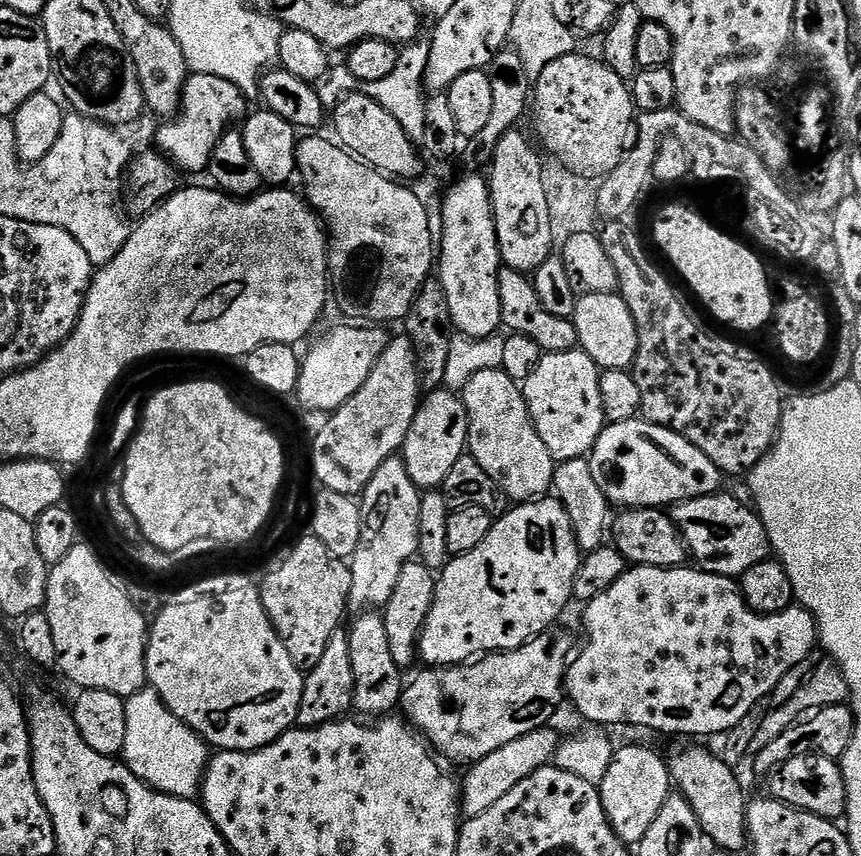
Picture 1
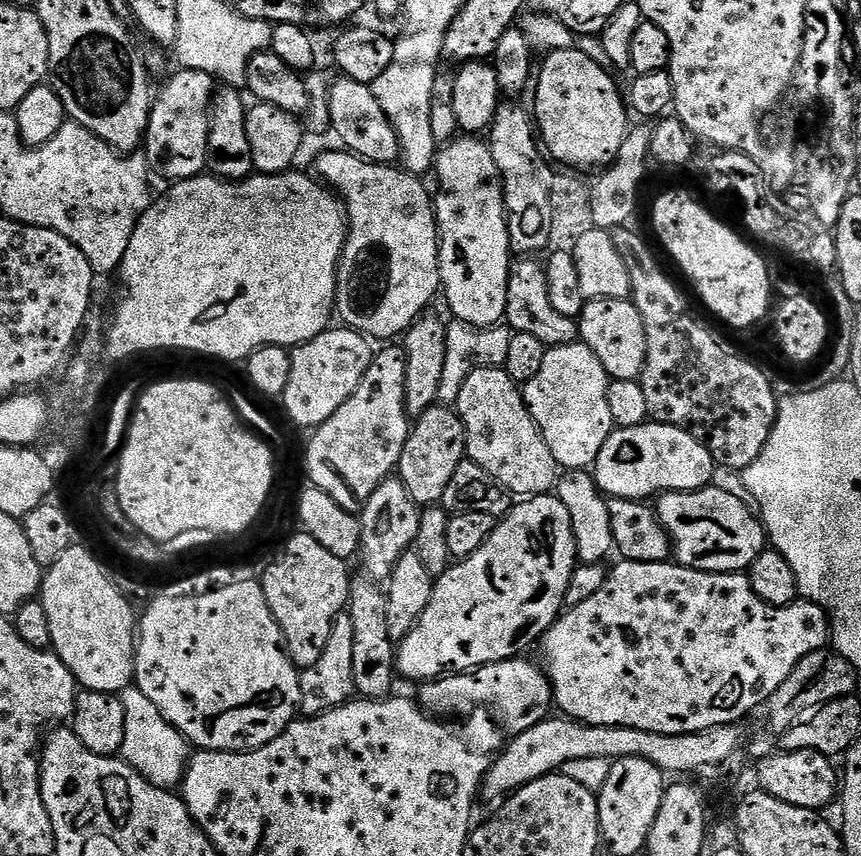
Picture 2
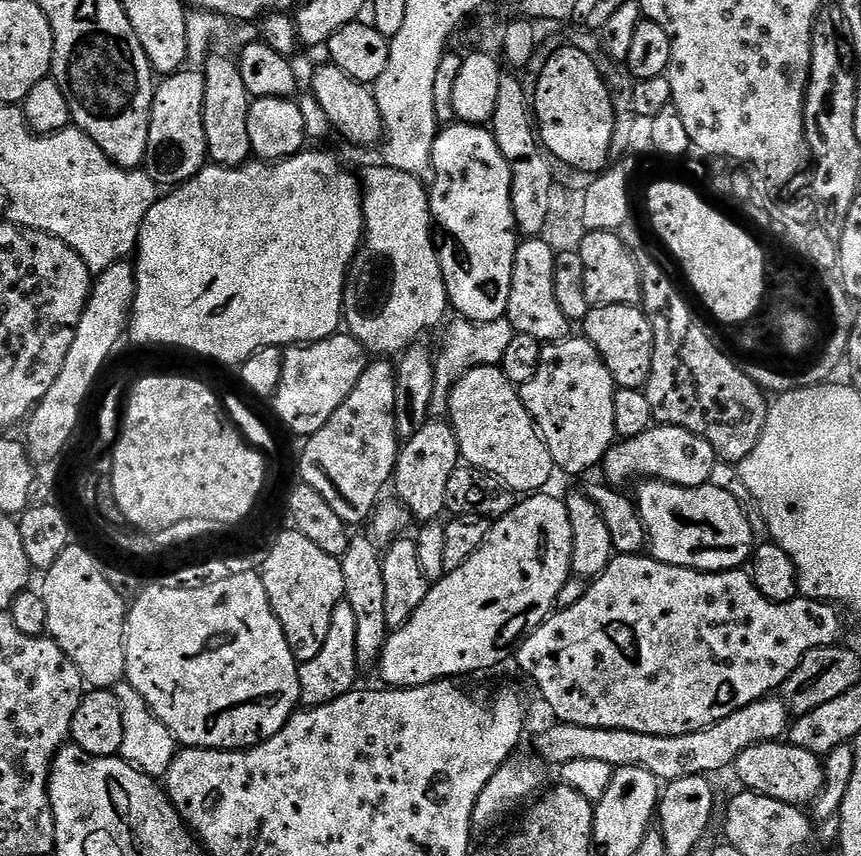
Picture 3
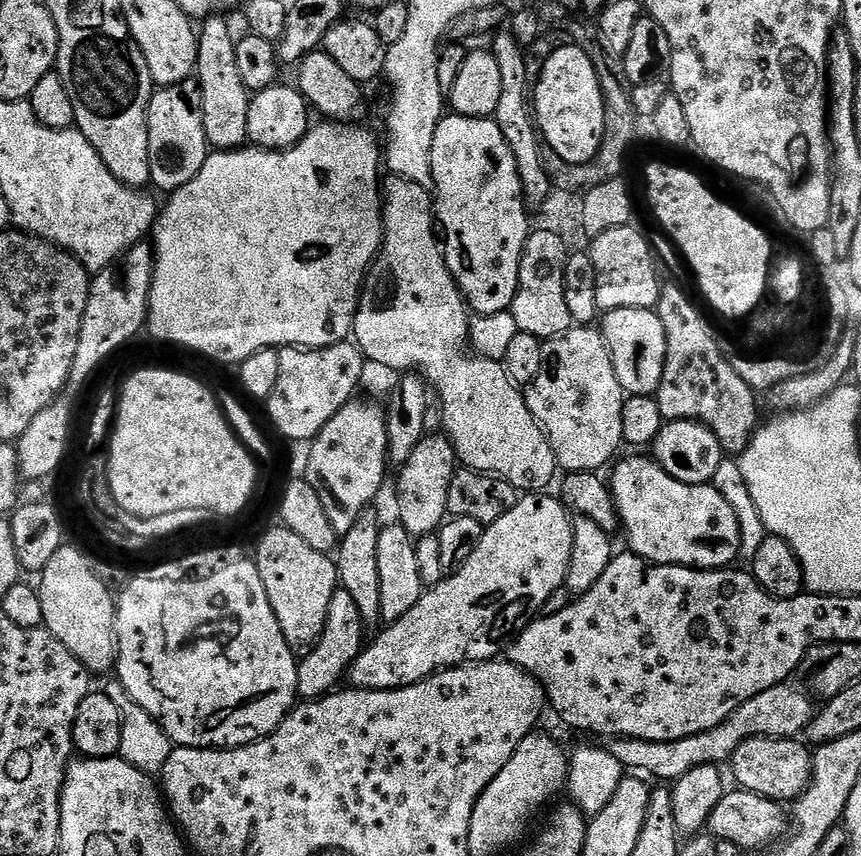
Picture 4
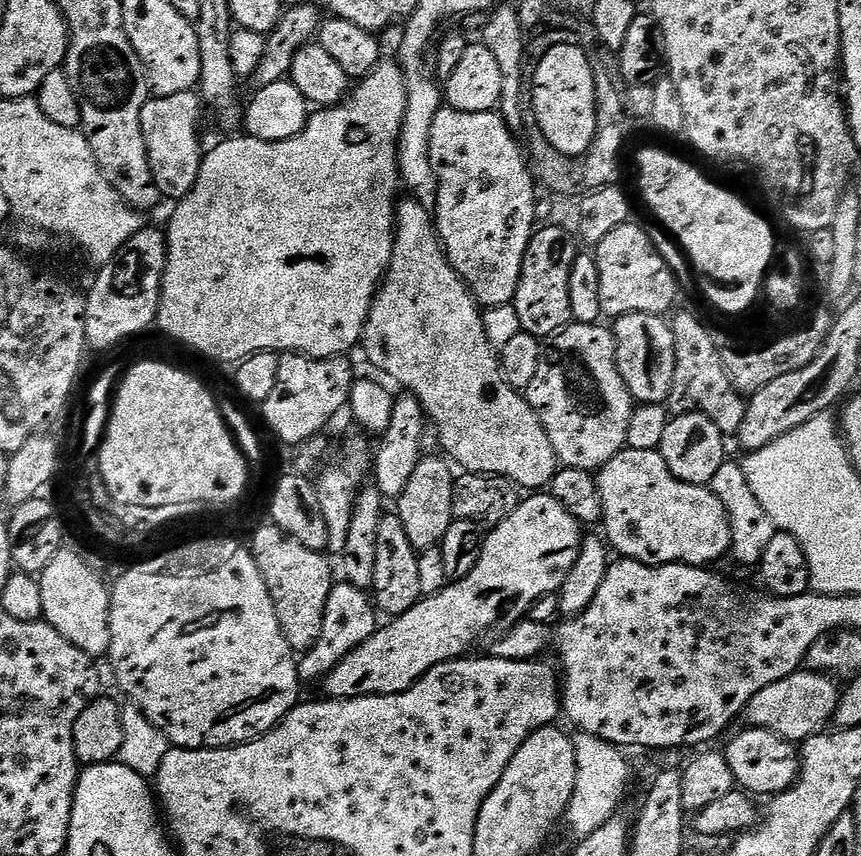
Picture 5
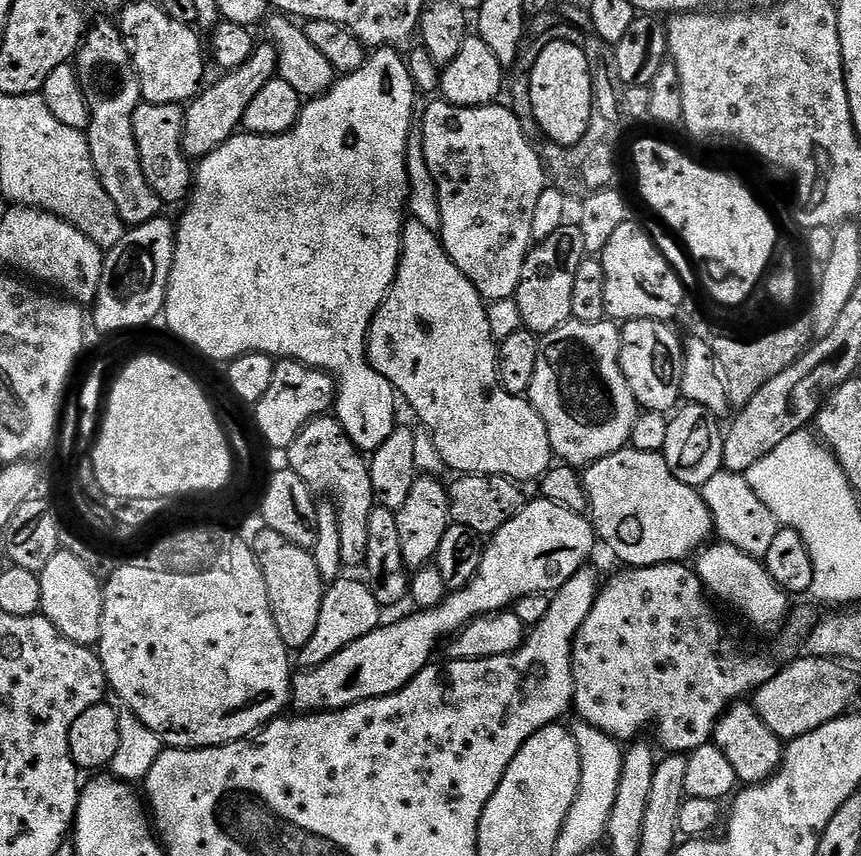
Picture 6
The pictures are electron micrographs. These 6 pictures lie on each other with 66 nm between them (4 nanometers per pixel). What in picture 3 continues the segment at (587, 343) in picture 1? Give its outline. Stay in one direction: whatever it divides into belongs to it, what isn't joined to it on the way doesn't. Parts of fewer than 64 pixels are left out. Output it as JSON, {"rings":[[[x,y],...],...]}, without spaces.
{"rings":[[[635,304],[593,306],[582,322],[583,339],[596,347],[606,370],[614,378],[617,388],[643,389],[650,378],[650,366],[654,362],[654,330],[643,307]]]}

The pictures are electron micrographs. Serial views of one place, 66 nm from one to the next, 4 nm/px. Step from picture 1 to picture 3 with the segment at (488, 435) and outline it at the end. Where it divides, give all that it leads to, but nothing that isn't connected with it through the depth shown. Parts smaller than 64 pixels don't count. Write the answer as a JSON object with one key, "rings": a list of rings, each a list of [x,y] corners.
{"rings":[[[499,367],[475,368],[467,372],[454,386],[448,416],[460,443],[460,454],[465,465],[494,474],[518,494],[536,494],[547,489],[544,487],[551,482],[554,473],[550,450],[530,418],[517,385],[511,384]]]}

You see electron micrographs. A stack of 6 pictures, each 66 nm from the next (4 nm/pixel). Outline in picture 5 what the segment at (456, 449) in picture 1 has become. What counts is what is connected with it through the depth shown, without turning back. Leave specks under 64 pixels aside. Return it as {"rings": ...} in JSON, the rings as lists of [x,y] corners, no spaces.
{"rings":[[[425,455],[414,466],[414,474],[406,488],[398,498],[398,515],[402,526],[406,526],[406,538],[410,540],[417,553],[422,553],[427,548],[435,548],[444,539],[446,530],[450,530],[454,519],[452,507],[454,506],[454,472],[449,461],[443,455]]]}

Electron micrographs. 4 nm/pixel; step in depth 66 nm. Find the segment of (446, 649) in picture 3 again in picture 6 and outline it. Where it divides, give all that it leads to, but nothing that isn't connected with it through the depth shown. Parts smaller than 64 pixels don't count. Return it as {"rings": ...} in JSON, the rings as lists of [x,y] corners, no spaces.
{"rings":[[[543,498],[535,499],[529,499],[522,511],[514,514],[510,522],[506,522],[506,526],[491,533],[478,574],[467,587],[449,591],[448,597],[438,606],[413,611],[413,616],[408,616],[405,620],[396,620],[393,624],[381,623],[380,627],[370,634],[358,638],[358,642],[350,642],[346,650],[338,650],[334,658],[326,658],[322,666],[297,671],[292,677],[291,707],[300,714],[337,712],[339,708],[354,706],[359,700],[394,694],[409,684],[423,668],[433,663],[432,655],[440,643],[441,647],[476,617],[511,609],[516,601],[526,594],[551,594],[559,590],[570,578],[574,578],[574,574],[578,574],[578,570],[591,561],[588,559],[596,546],[598,548],[596,529],[587,515],[566,510],[566,506],[558,506]]]}

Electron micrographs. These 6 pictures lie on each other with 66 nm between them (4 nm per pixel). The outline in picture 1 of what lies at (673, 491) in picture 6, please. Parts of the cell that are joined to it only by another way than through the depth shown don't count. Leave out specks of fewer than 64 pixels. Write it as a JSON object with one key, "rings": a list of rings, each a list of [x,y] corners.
{"rings":[[[731,494],[681,500],[670,515],[684,536],[695,567],[702,572],[738,578],[750,570],[750,566],[758,566],[758,562],[769,559],[770,545],[764,523],[749,505],[739,504]]]}

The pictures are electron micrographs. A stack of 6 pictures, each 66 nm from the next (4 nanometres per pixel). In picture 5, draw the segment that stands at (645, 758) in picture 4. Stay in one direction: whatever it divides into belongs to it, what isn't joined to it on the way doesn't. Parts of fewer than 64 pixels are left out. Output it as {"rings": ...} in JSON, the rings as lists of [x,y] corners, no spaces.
{"rings":[[[801,670],[782,678],[782,682],[774,682],[766,686],[766,690],[758,690],[754,698],[750,698],[746,709],[747,723],[753,728],[770,730],[774,735],[782,737],[789,742],[803,742],[817,735],[829,727],[830,721],[835,717],[836,707],[840,704],[842,688],[833,677],[811,670]]]}

